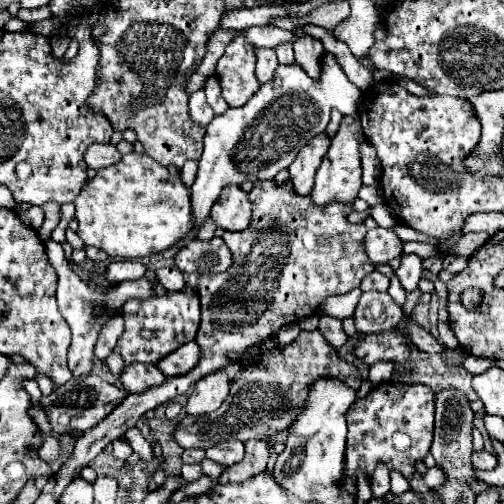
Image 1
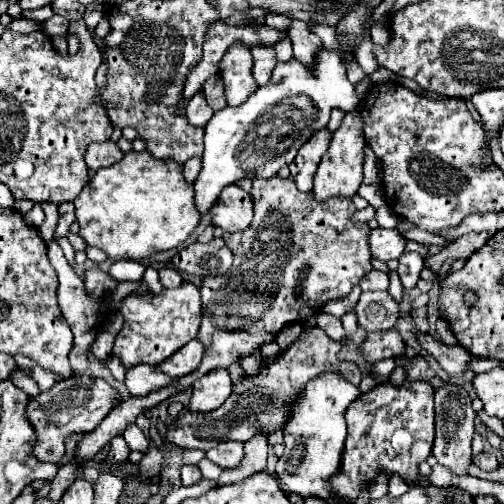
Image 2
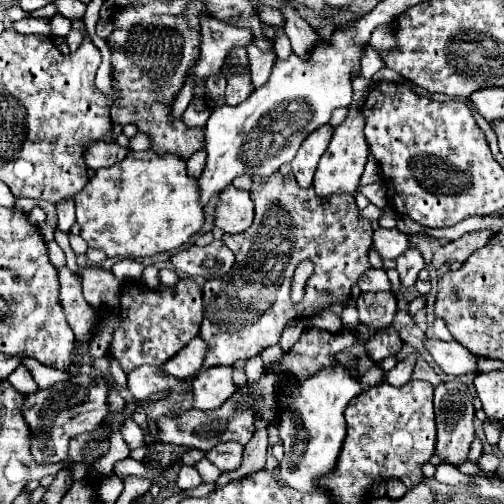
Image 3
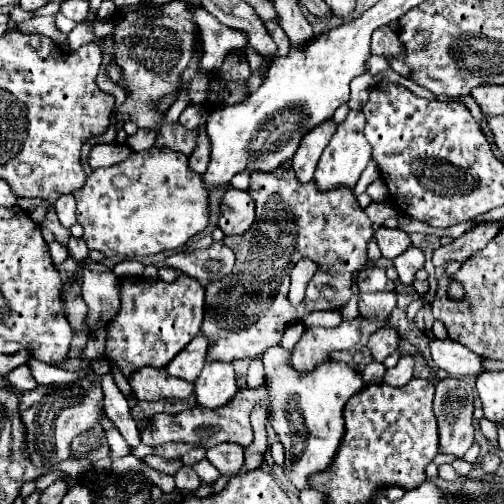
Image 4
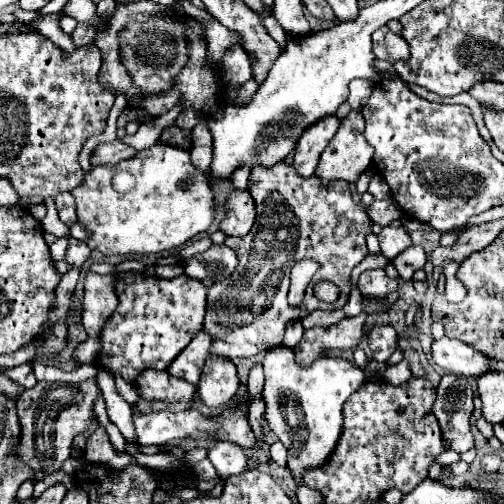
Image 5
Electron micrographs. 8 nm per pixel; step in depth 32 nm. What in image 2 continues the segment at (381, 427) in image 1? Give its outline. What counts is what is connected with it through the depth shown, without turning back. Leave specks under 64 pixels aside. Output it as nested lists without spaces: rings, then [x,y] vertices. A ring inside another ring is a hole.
[[[390,382],[376,384],[370,392],[358,396],[348,412],[346,412],[346,422],[348,422],[348,438],[344,446],[344,460],[340,466],[340,476],[332,480],[332,486],[336,492],[356,498],[362,490],[362,486],[368,486],[376,470],[384,468],[388,474],[400,474],[410,486],[418,478],[418,464],[424,462],[430,452],[432,452],[432,440],[434,440],[434,388],[428,382],[404,382],[402,386],[394,386]]]

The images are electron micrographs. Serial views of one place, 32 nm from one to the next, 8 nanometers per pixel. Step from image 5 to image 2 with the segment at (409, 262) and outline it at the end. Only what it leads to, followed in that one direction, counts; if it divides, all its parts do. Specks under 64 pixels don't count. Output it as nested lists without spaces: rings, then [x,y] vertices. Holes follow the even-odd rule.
[[[404,252],[400,256],[400,266],[398,266],[398,276],[402,280],[402,286],[406,290],[414,288],[416,282],[420,280],[420,272],[424,268],[424,258],[416,252]]]

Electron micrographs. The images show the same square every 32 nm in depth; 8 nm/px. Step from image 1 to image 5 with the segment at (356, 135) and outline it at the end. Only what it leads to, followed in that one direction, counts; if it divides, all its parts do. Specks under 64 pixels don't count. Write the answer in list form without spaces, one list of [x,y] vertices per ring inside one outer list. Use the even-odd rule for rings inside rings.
[[[350,110],[350,114],[340,122],[340,128],[330,140],[330,144],[324,148],[316,168],[316,176],[320,178],[322,186],[328,186],[330,182],[336,182],[336,180],[356,182],[358,176],[370,166],[372,154],[374,154],[372,146],[364,138],[364,116],[358,110]]]

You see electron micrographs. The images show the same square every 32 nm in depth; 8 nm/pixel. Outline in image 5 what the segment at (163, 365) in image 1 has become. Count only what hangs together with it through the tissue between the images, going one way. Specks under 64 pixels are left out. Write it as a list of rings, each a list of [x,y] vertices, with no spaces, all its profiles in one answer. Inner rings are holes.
[[[200,332],[166,370],[176,378],[184,378],[190,384],[196,384],[196,380],[200,380],[200,368],[204,366],[206,358],[208,358],[208,336]]]

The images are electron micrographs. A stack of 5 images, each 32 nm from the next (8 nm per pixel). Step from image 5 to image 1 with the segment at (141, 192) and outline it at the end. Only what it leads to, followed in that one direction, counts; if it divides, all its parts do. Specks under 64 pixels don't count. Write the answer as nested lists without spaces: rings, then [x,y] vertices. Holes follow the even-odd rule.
[[[130,152],[120,158],[112,168],[100,170],[94,180],[90,180],[80,196],[74,200],[78,212],[78,236],[86,246],[96,246],[112,258],[144,258],[154,252],[162,252],[176,242],[180,242],[192,230],[190,218],[190,190],[182,184],[180,172],[172,172],[160,164],[156,164],[150,156]]]

